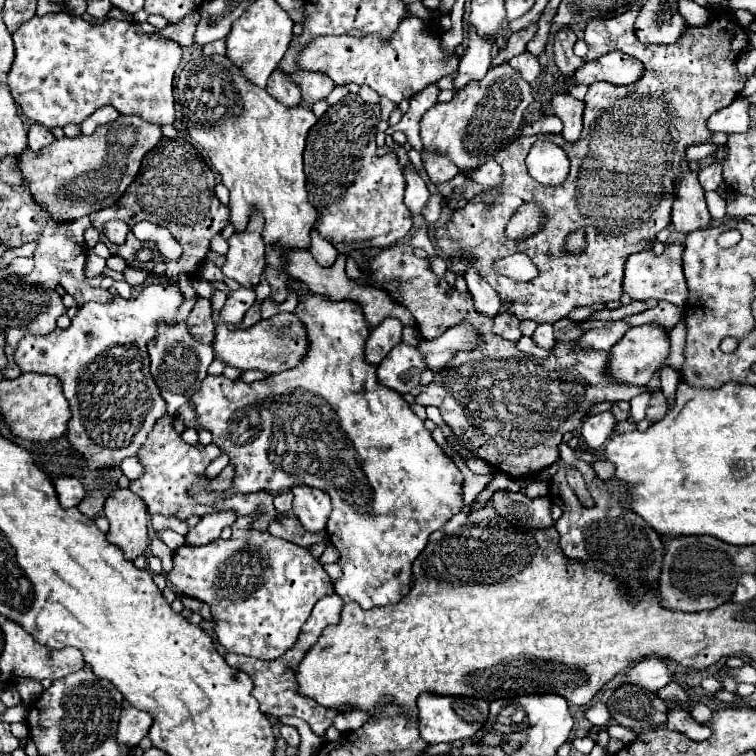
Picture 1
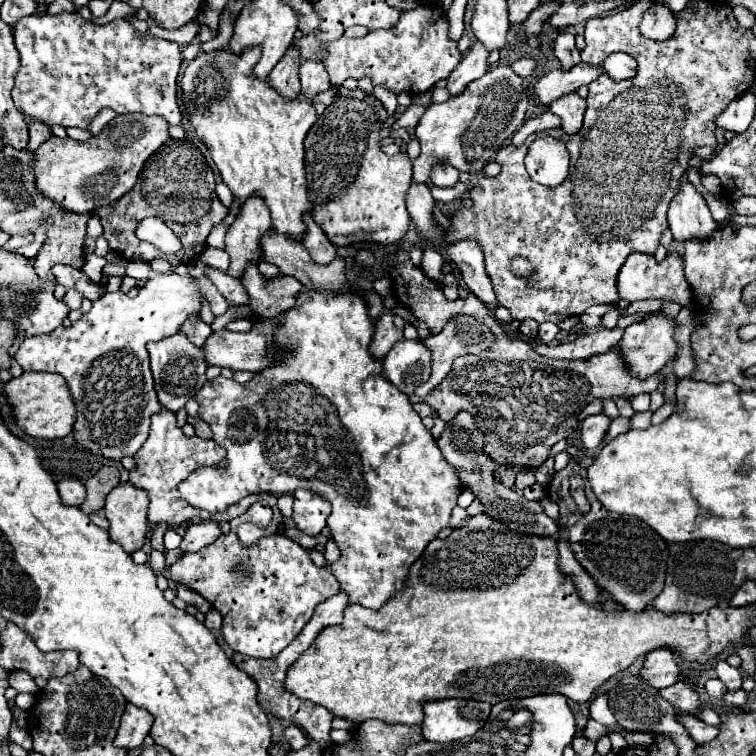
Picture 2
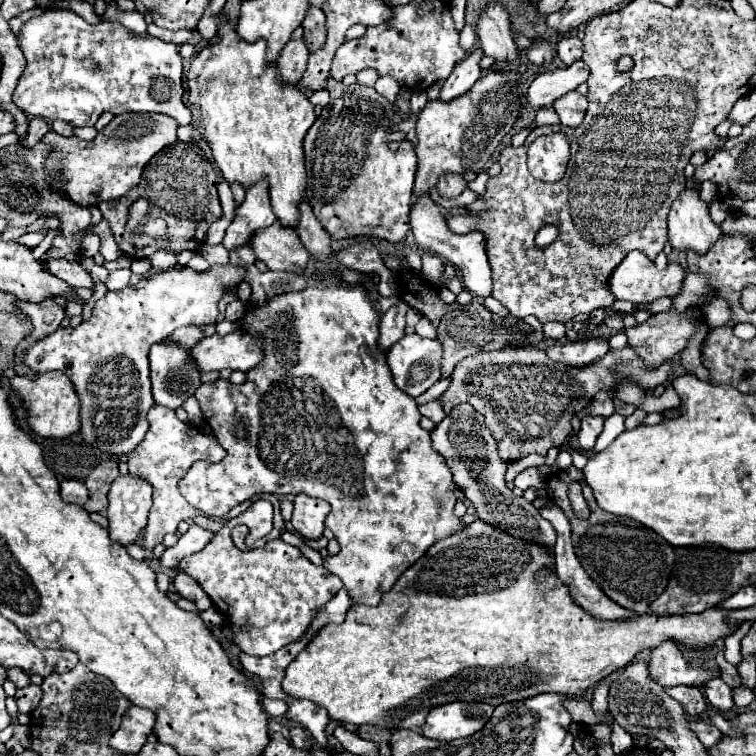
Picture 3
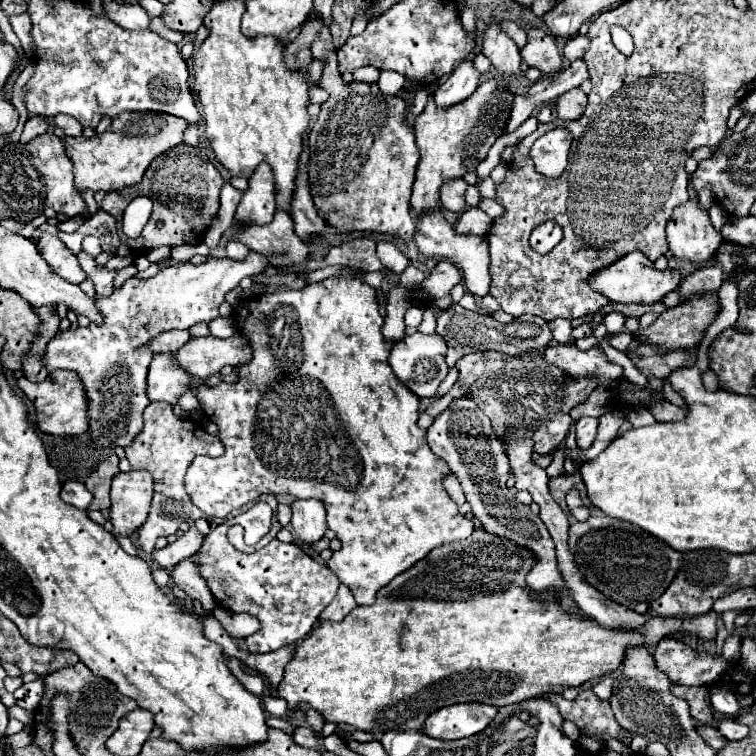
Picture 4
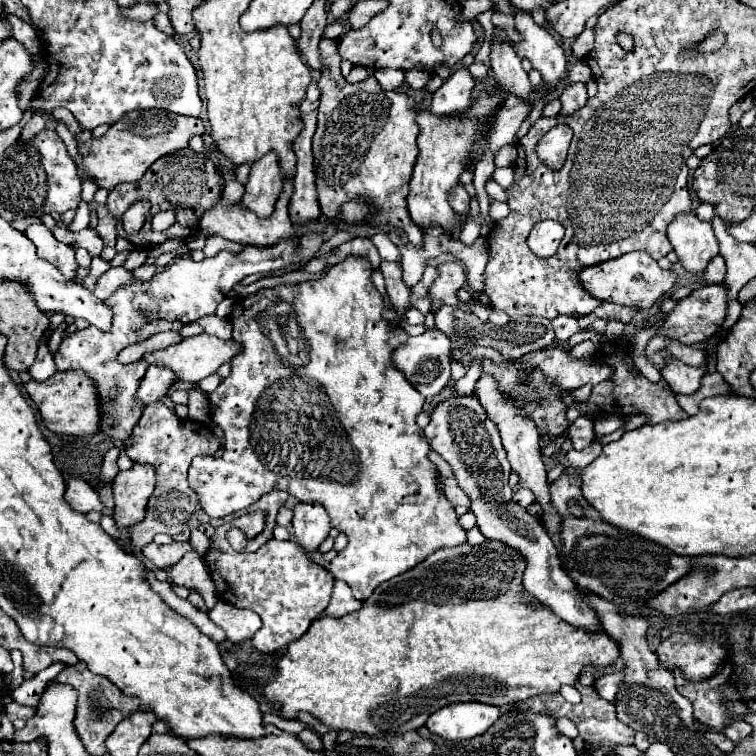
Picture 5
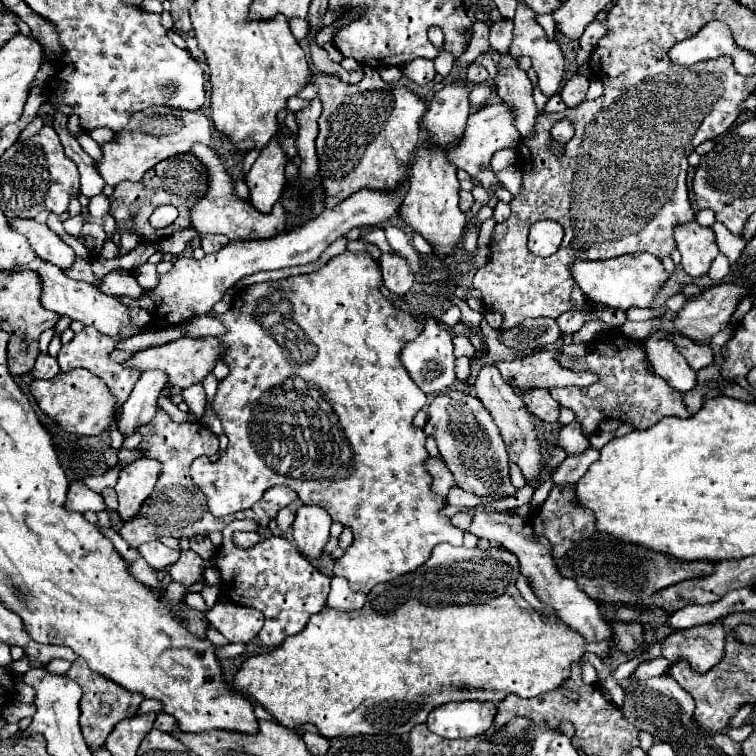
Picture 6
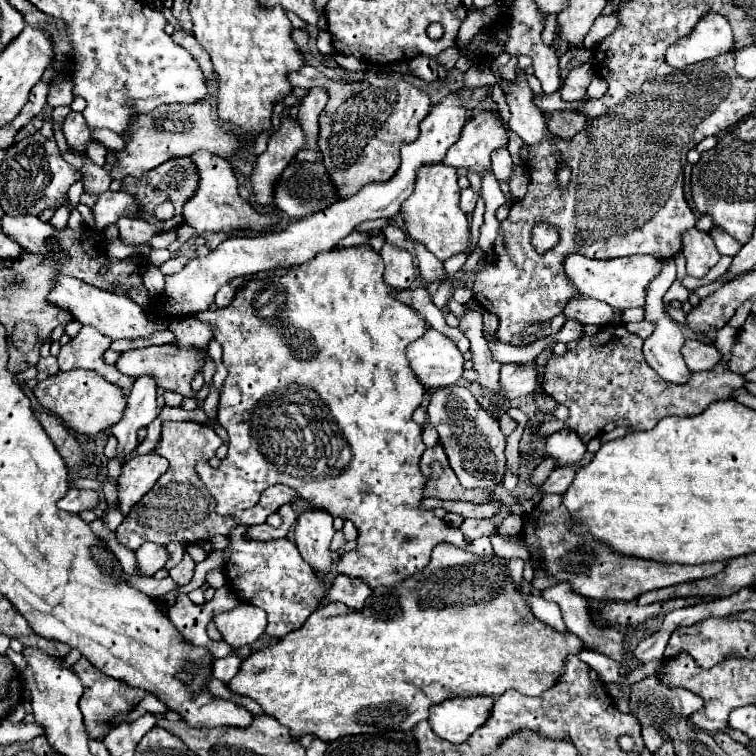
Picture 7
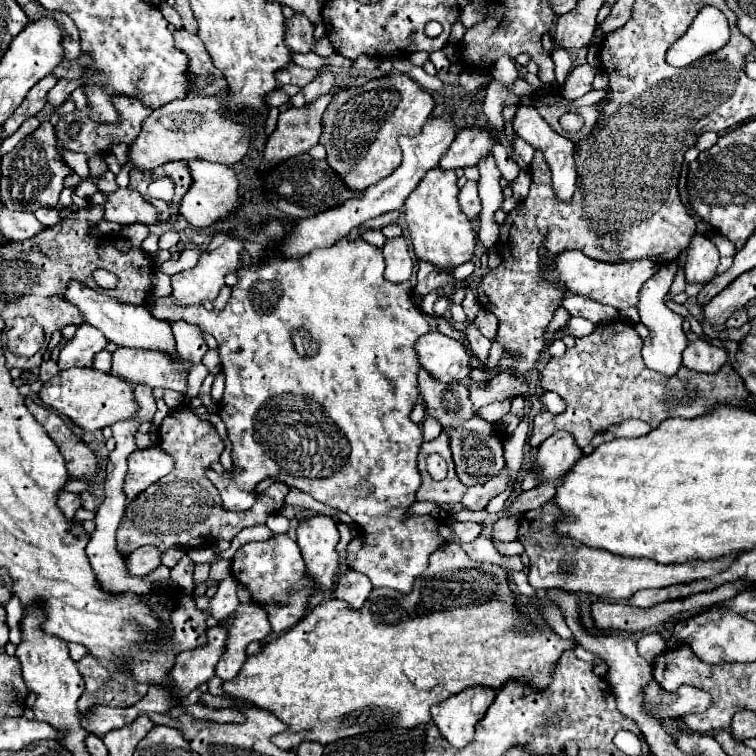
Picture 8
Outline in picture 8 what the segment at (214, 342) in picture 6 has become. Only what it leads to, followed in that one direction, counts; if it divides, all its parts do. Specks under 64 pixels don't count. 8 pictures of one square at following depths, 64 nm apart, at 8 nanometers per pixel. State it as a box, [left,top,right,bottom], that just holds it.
[112,348,186,392]

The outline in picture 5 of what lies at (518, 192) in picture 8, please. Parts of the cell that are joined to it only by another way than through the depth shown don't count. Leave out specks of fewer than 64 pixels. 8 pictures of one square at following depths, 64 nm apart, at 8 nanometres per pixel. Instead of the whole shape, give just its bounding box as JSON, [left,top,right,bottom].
[492,168,516,188]

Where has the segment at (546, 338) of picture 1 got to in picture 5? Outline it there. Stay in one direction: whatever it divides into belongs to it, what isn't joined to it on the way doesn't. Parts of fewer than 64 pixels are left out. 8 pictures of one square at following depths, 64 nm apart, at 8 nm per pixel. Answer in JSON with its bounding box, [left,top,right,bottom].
[552,316,580,342]

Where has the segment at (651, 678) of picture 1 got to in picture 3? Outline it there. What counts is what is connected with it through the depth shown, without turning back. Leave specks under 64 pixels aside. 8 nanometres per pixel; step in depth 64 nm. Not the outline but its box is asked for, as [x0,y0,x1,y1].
[650,640,720,686]

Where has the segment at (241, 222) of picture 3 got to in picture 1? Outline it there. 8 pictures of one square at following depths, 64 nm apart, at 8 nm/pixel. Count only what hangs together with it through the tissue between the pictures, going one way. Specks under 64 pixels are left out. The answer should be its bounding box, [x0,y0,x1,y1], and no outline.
[222,210,266,288]

